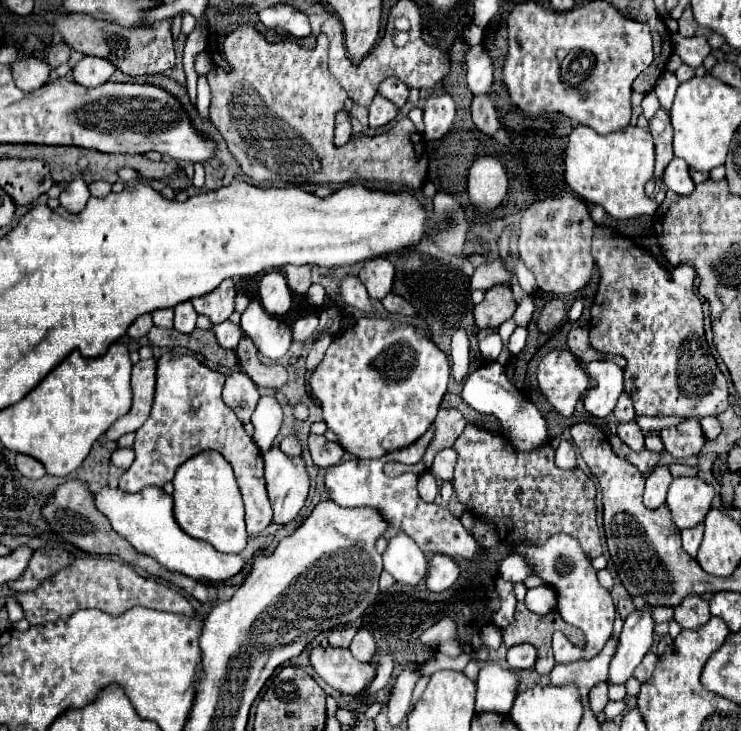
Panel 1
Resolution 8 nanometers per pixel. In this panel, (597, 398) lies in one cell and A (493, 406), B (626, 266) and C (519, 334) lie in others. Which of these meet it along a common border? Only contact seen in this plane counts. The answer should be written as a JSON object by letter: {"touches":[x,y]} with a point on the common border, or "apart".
{"A":"apart","B":{"touches":[623,378]},"C":"apart"}

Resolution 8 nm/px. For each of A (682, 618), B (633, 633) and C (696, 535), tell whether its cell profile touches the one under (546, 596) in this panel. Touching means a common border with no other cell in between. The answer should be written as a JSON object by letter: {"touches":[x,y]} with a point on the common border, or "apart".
{"A":"apart","B":"apart","C":"apart"}

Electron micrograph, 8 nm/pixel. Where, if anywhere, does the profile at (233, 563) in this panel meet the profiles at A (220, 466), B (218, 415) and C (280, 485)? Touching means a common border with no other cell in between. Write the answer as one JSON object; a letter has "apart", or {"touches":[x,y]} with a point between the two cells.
{"A":{"touches":[193,536]},"B":{"touches":[139,490]},"C":"apart"}

